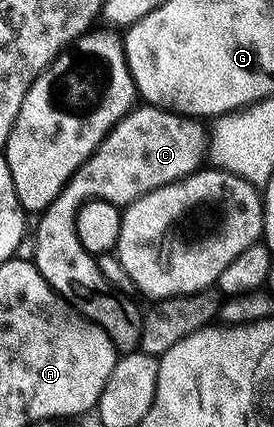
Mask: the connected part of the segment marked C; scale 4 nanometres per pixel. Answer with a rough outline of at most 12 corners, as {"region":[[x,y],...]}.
{"region":[[138,104],[36,218],[31,260],[118,354],[143,309],[75,231],[206,164],[210,130]]}

